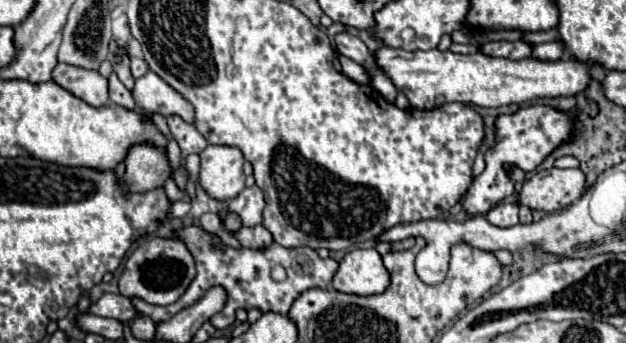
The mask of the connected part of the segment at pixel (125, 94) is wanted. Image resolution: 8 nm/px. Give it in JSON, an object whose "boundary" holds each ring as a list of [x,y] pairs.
{"boundary":[[[115,72],[109,76],[109,100],[111,100],[111,104],[123,106],[127,110],[133,110],[135,108],[135,102],[133,102],[131,92],[119,82],[119,78],[115,76]]]}

